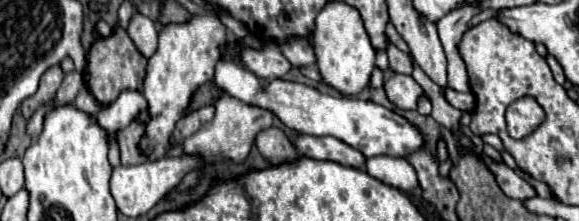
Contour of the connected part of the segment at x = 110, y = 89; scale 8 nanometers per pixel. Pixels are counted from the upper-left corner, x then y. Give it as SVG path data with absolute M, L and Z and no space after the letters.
M114 28L112 36L96 40L92 44L90 52L88 52L88 64L86 64L86 70L84 70L86 88L92 92L92 96L102 106L110 106L120 96L120 92L124 92L124 90L138 90L138 92L142 92L146 66L148 66L146 58L136 50L136 46L132 44L132 40L126 34L126 30Z

